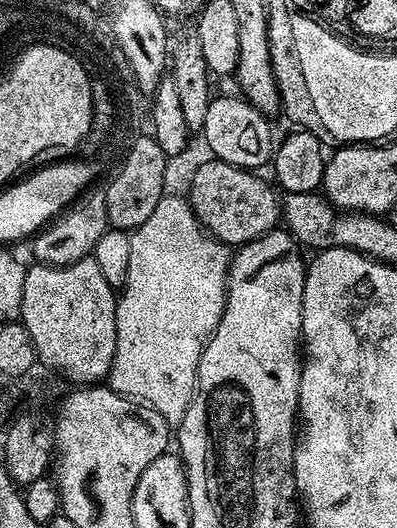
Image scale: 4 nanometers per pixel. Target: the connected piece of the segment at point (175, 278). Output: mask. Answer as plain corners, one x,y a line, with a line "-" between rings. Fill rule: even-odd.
164,194
145,225
130,232
129,273
115,305
117,349
113,353
109,376
111,390
154,407
168,425
182,423
187,406
191,404
201,353
223,316
227,300
227,267
232,257
227,244
214,239
204,229
197,221
190,202
179,195

